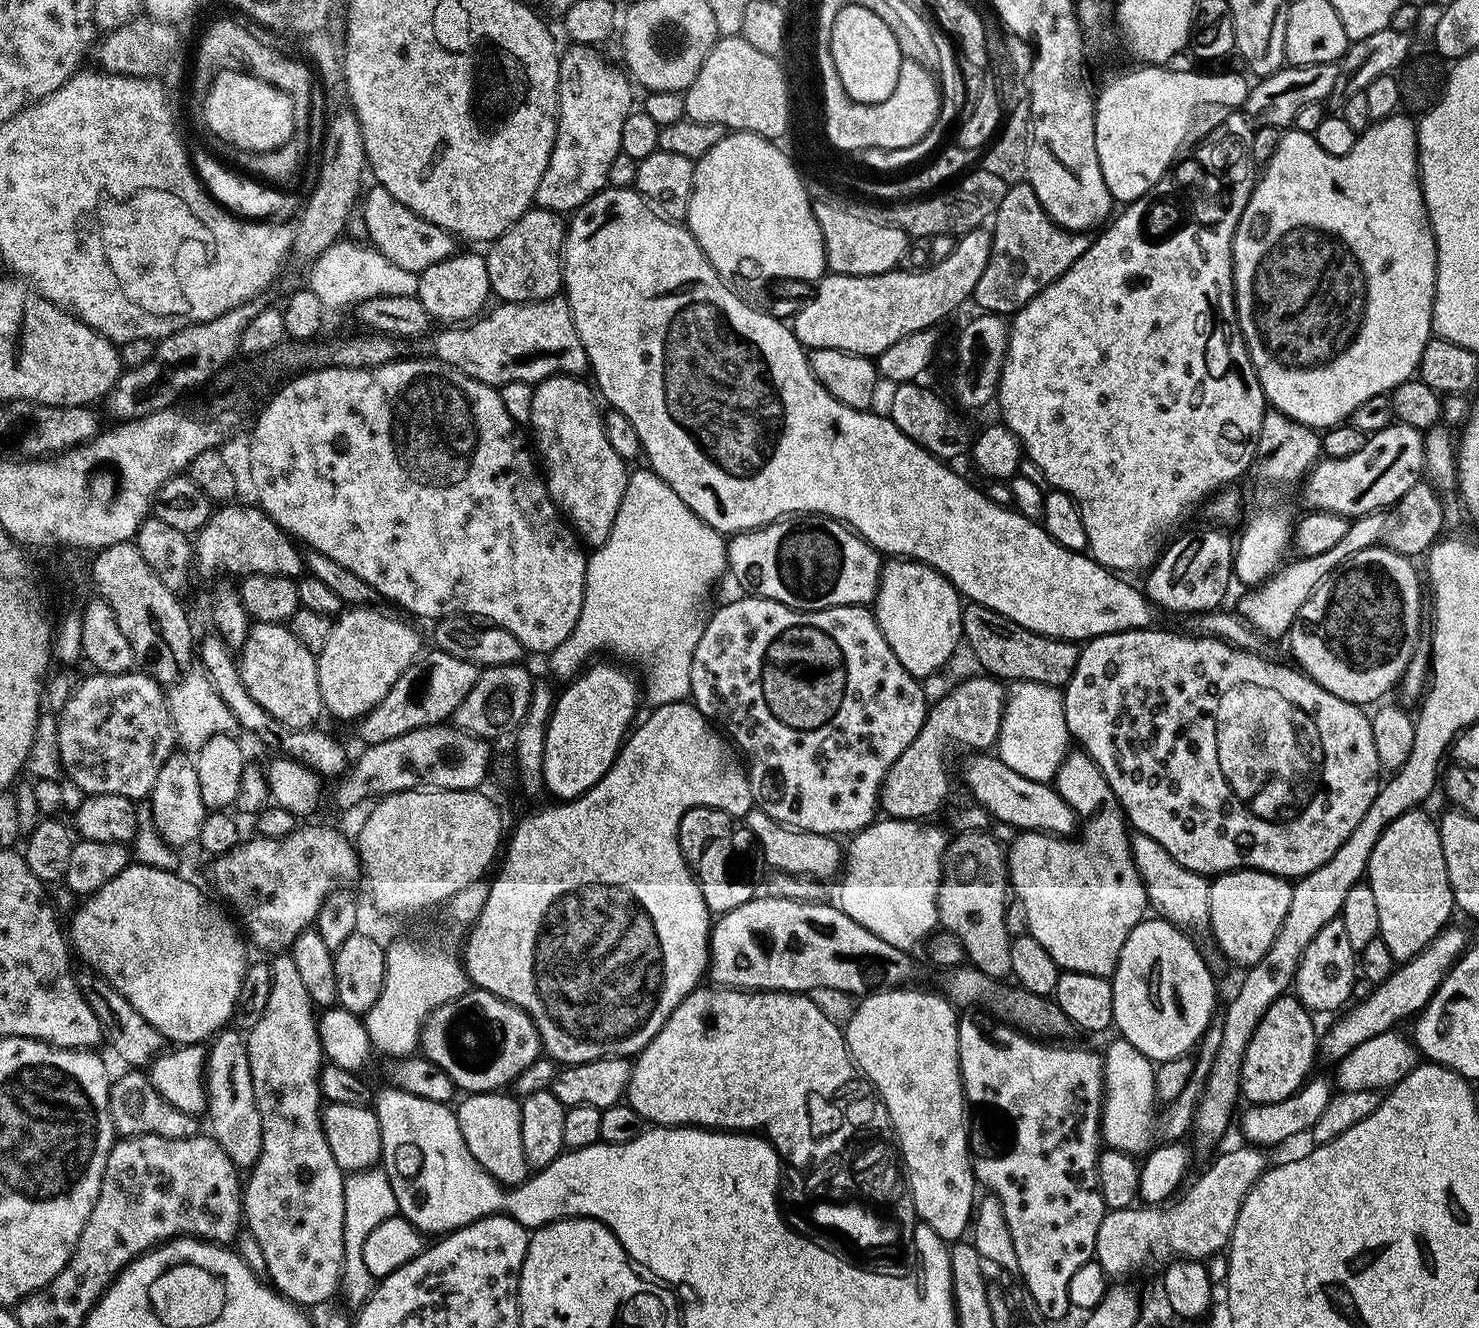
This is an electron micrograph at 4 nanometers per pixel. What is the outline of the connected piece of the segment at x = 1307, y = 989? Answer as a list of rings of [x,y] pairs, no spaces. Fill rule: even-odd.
[[[1337,918],[1318,930],[1318,938],[1306,946],[1306,954],[1302,954],[1296,971],[1294,995],[1313,1014],[1336,1012],[1341,1007],[1340,1012],[1352,996],[1356,978],[1358,979],[1358,954],[1346,939],[1346,926]]]

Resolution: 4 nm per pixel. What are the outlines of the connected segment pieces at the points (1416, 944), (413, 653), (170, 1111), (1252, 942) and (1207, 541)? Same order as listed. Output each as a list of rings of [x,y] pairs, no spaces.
[[[1424,810],[1407,812],[1402,818],[1390,822],[1370,854],[1366,883],[1374,890],[1378,902],[1379,938],[1386,944],[1396,962],[1414,959],[1444,928],[1447,928],[1454,913],[1452,887],[1446,874],[1446,858],[1442,854],[1442,838],[1437,821],[1431,820]]]
[[[352,606],[341,611],[340,621],[331,625],[318,652],[320,702],[340,720],[355,721],[371,710],[422,652],[420,636],[410,625],[370,607]]]
[[[128,1070],[125,1073],[125,1076],[120,1076],[117,1080],[115,1077],[108,1089],[108,1109],[117,1137],[161,1136],[183,1140],[185,1136],[197,1135],[197,1117],[182,1114],[182,1110],[174,1110],[174,1106],[170,1106],[170,1102],[160,1096],[159,1087],[144,1077],[143,1071]]]
[[[1242,868],[1238,872],[1225,872],[1217,875],[1210,883],[1209,894],[1210,908],[1207,923],[1210,925],[1210,931],[1212,930],[1217,946],[1224,951],[1225,958],[1233,960],[1236,964],[1244,964],[1243,966],[1259,964],[1266,950],[1270,950],[1286,918],[1286,912],[1290,910],[1292,884],[1283,876],[1259,872],[1253,868]]]
[[[1212,526],[1188,541],[1176,540],[1163,549],[1151,570],[1143,591],[1157,609],[1173,612],[1176,616],[1192,616],[1214,612],[1228,596],[1228,587],[1234,584],[1234,540],[1223,532],[1223,527]]]

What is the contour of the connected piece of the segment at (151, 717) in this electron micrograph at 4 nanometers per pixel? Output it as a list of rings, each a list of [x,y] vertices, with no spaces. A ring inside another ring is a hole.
[[[143,670],[113,676],[91,675],[71,689],[71,695],[58,712],[58,754],[63,775],[68,775],[69,782],[81,788],[81,793],[90,796],[118,794],[133,802],[143,801],[151,794],[158,770],[177,747],[165,691]]]

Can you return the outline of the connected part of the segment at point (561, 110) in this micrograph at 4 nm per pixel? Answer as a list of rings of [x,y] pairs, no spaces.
[[[595,47],[569,49],[560,57],[556,141],[534,201],[535,207],[557,214],[571,214],[595,192],[604,191],[611,163],[621,153],[622,122],[634,108],[633,81],[619,67],[607,64]]]

